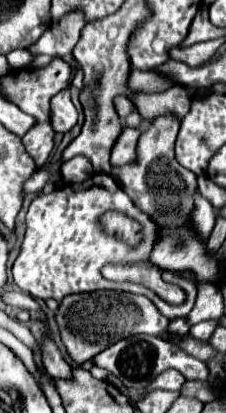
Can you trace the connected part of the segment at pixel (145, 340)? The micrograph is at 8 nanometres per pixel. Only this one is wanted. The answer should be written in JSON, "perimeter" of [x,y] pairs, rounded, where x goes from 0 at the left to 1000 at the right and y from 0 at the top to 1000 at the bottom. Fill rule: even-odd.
{"perimeter":[[[597,811],[597,816],[535,821],[535,826],[500,831],[491,840],[473,840],[465,850],[447,850],[438,860],[420,860],[412,879],[429,889],[473,893],[509,913],[527,913],[544,923],[544,932],[562,932],[562,937],[633,937],[642,927],[659,927],[659,918],[695,913],[730,893],[783,893],[783,898],[801,898],[801,908],[819,918],[916,923],[916,898],[907,898],[898,874],[845,864],[792,835],[774,835],[757,826],[721,826],[677,811]]]}

